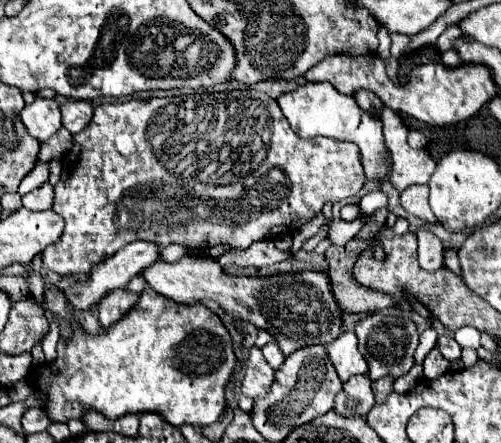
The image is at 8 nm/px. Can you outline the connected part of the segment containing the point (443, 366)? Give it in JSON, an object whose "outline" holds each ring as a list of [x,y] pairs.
{"outline":[[[434,347],[426,356],[423,362],[423,370],[426,378],[435,379],[445,374],[451,368],[451,364],[440,354],[437,347]]]}

